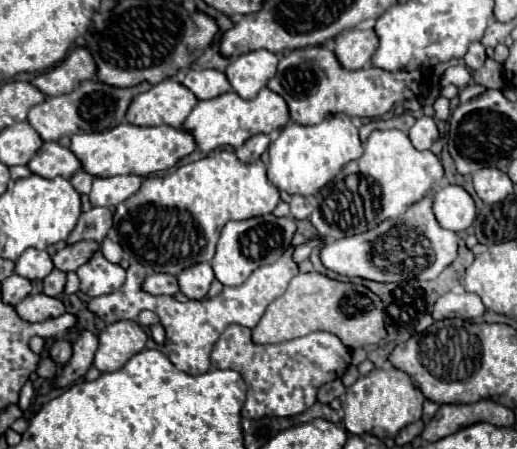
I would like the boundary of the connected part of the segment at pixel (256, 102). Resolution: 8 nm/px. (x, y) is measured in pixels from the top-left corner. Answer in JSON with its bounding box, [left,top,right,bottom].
[180,87,290,153]

